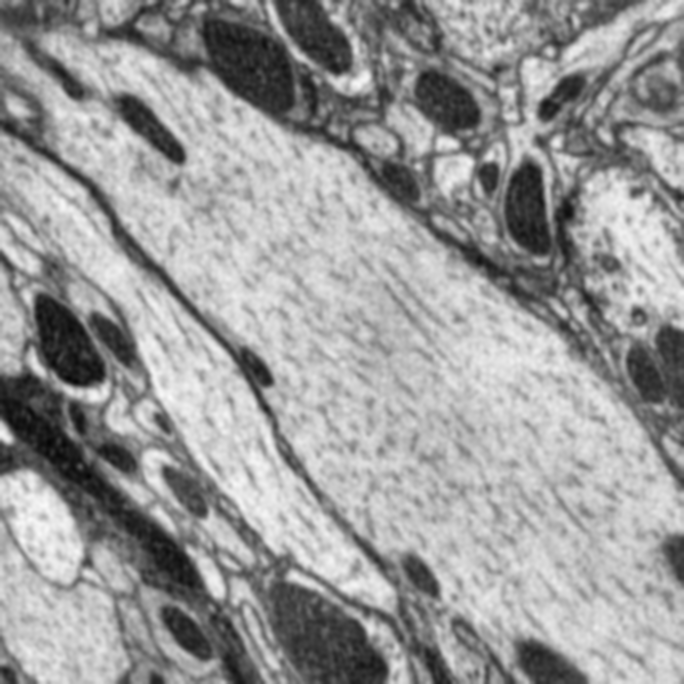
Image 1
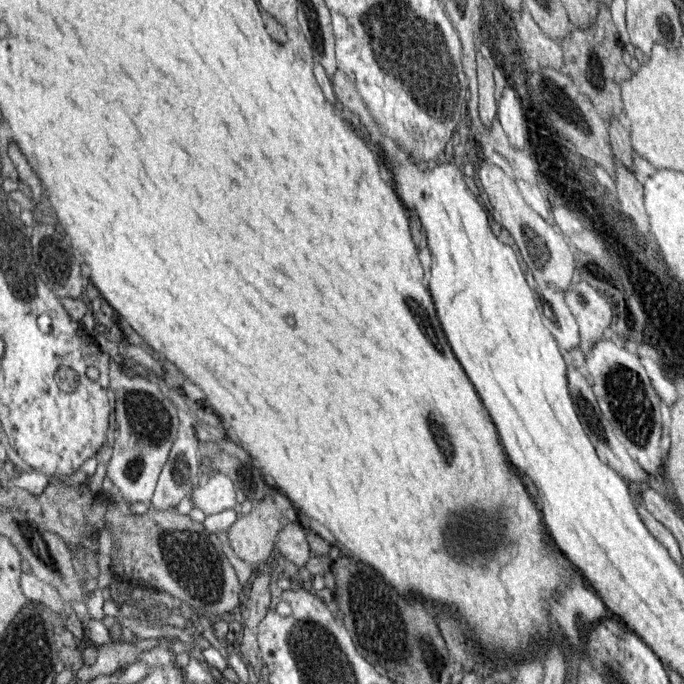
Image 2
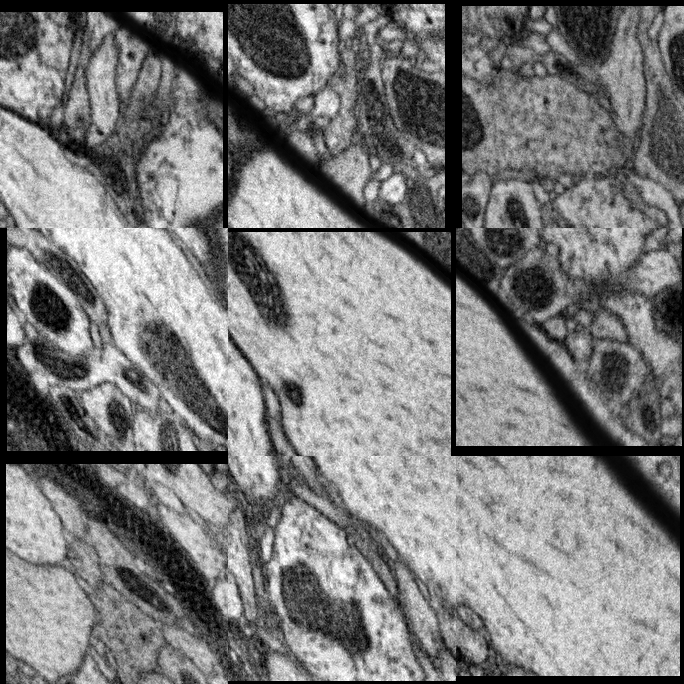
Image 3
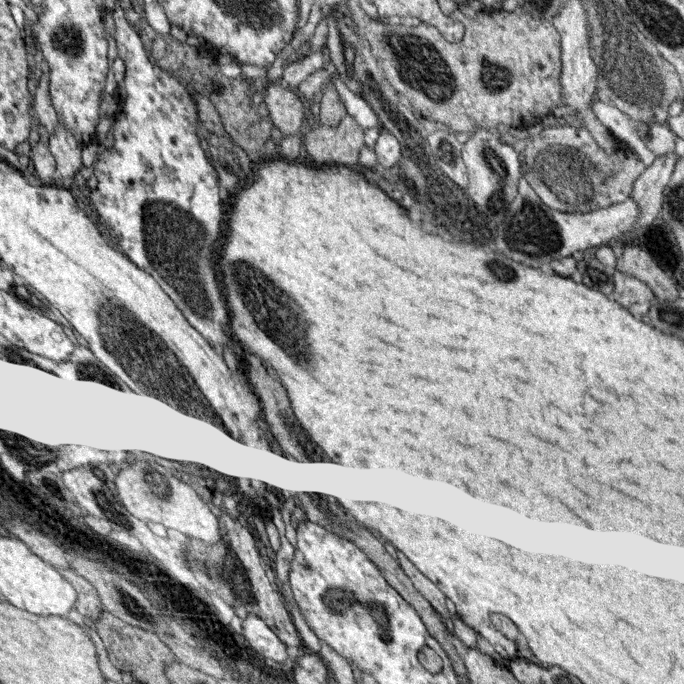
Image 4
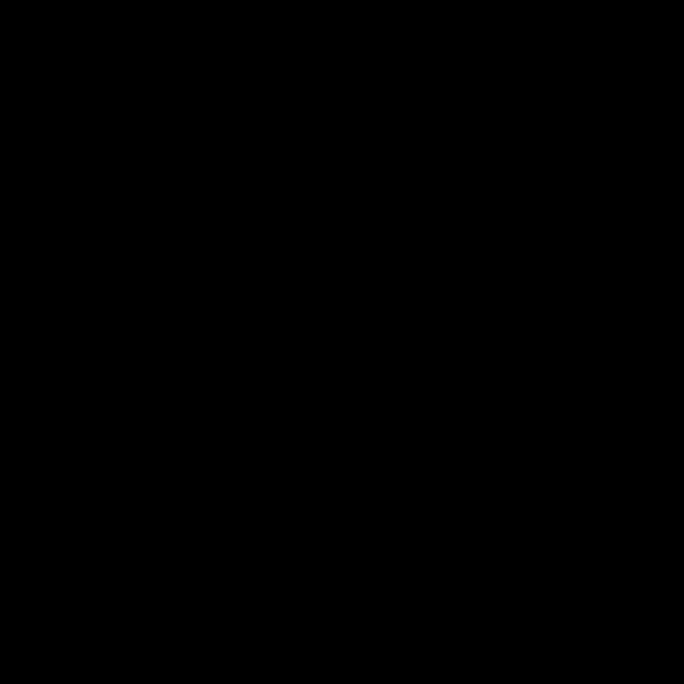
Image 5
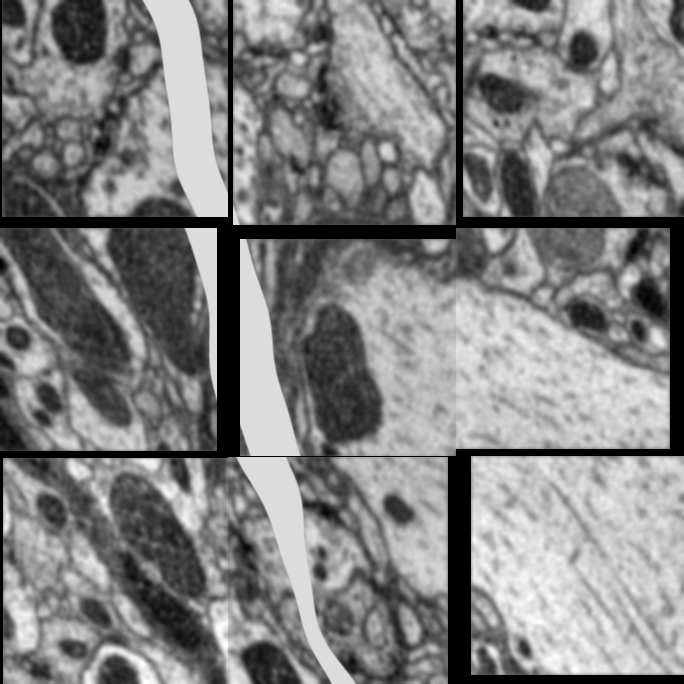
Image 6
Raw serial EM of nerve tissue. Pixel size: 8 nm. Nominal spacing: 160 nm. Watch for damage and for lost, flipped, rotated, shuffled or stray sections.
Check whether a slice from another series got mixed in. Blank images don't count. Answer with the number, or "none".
none

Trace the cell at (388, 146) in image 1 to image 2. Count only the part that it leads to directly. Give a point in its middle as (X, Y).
(291, 541)

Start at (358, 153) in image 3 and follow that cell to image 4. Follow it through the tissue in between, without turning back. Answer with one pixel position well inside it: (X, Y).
(329, 145)

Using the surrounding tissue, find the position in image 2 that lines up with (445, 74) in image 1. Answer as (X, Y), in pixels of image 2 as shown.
(193, 587)

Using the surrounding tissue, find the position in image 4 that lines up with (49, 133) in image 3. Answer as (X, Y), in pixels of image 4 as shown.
(19, 162)

